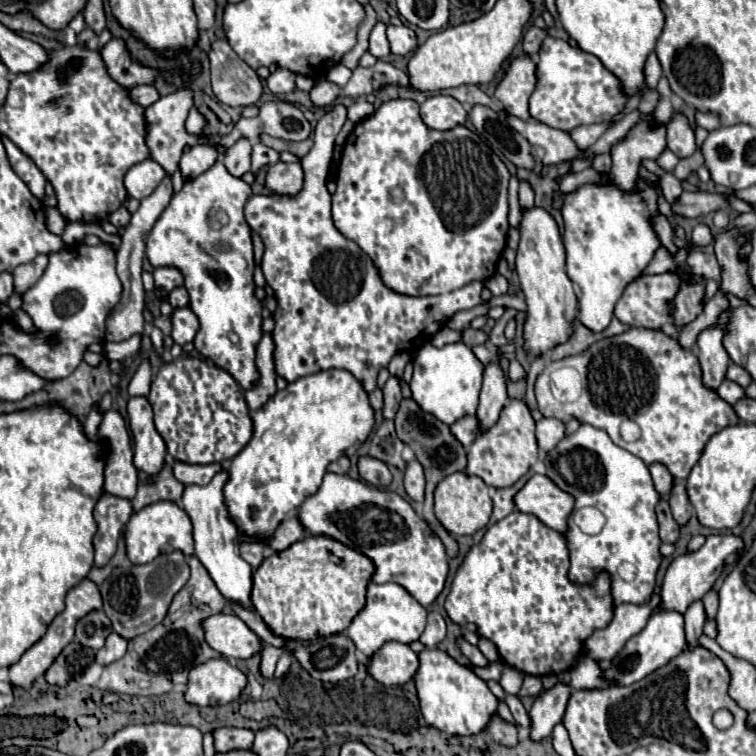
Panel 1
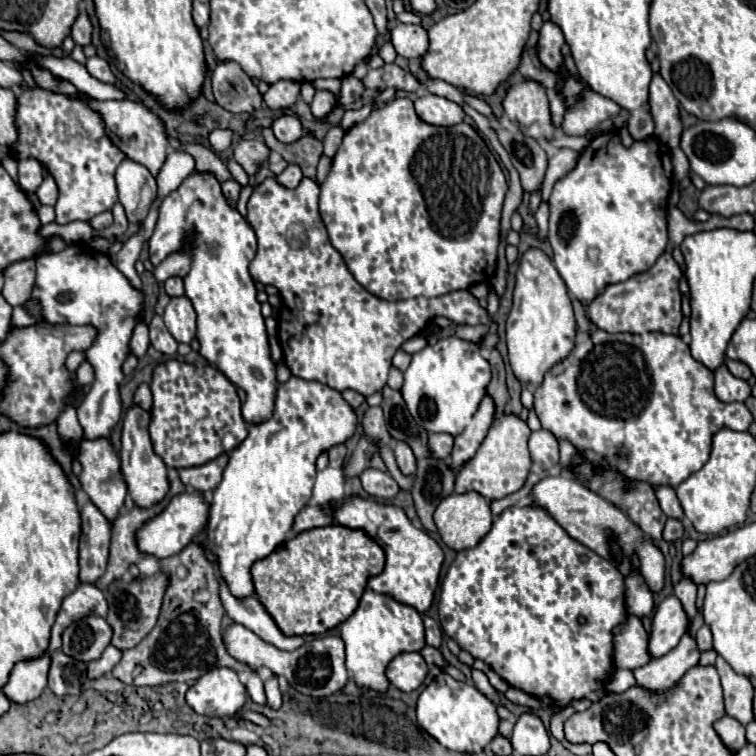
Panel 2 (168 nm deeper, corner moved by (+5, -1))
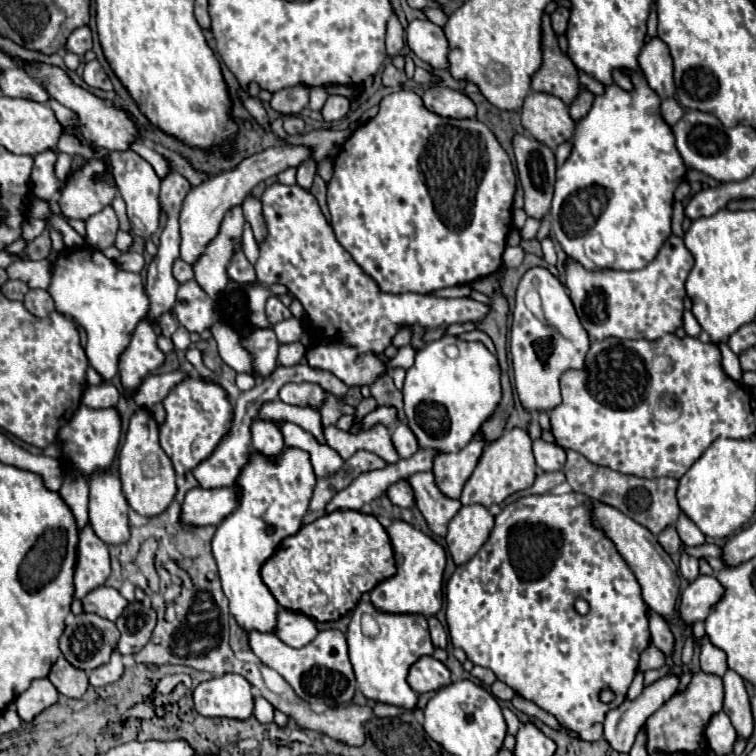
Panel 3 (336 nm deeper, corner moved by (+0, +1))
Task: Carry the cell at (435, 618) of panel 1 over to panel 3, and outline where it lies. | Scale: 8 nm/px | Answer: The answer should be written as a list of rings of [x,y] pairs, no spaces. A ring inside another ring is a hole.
[[[431,616],[427,620],[429,620],[429,632],[431,632],[433,646],[435,648],[445,648],[447,646],[447,632],[445,632],[445,628],[441,626],[441,622],[435,616]]]

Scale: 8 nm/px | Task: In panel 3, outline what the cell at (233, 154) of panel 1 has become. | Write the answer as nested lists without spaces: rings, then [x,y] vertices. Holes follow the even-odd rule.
[[[241,206],[231,208],[223,218],[217,236],[209,242],[209,248],[205,248],[205,256],[201,256],[197,264],[193,264],[195,280],[209,296],[225,294],[223,290],[229,282],[227,268],[231,264],[233,254],[241,248],[243,226],[245,218]]]

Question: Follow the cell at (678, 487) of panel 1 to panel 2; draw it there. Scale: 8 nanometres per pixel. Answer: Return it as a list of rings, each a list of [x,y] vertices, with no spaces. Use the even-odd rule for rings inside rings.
[[[670,518],[668,522],[666,522],[666,526],[664,526],[664,540],[668,540],[668,542],[674,542],[674,540],[678,540],[678,538],[682,538],[684,536],[684,524],[682,524],[682,520],[678,520],[678,518]]]

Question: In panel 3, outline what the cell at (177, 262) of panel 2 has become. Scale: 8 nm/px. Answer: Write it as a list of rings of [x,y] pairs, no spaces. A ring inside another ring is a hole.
[[[281,146],[281,148],[269,148],[261,154],[255,154],[251,158],[245,158],[235,170],[223,172],[211,180],[201,182],[199,186],[193,186],[189,190],[189,194],[183,200],[181,206],[181,214],[179,214],[179,224],[181,224],[181,244],[180,258],[188,264],[193,265],[199,256],[203,253],[211,238],[215,238],[221,220],[225,216],[225,212],[229,212],[229,208],[241,204],[245,200],[245,196],[263,180],[277,176],[279,172],[287,170],[287,168],[297,168],[299,164],[303,164],[307,158],[311,156],[309,148],[305,146]]]

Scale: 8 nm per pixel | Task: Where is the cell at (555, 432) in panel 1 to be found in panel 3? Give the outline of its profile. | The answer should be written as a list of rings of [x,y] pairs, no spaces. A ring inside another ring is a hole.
[[[541,438],[533,442],[533,454],[535,454],[537,466],[543,472],[557,472],[557,470],[563,470],[565,466],[565,450]]]

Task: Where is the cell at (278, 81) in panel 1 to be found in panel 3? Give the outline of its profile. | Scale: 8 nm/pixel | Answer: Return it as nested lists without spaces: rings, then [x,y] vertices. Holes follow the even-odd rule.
[[[293,86],[283,88],[273,94],[271,108],[279,114],[299,114],[309,104],[309,88],[307,86]]]

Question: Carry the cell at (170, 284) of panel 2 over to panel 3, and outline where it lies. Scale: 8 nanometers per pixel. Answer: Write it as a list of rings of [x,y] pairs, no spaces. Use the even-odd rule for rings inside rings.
[[[177,258],[175,264],[173,264],[173,276],[175,276],[175,280],[177,280],[179,284],[191,280],[191,278],[193,278],[193,268],[191,268],[191,264],[185,264],[185,260]]]

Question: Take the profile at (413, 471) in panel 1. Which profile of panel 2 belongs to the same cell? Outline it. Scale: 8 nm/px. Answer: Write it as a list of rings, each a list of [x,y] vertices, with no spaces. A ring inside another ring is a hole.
[[[396,442],[394,456],[396,456],[396,462],[398,462],[402,474],[414,474],[416,472],[416,458],[414,458],[412,450],[408,448],[408,444]]]

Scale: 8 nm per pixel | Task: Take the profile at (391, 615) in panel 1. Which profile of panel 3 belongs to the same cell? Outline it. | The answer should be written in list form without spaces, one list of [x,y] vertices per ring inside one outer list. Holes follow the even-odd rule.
[[[365,602],[365,604],[359,604],[351,612],[347,642],[349,642],[349,658],[351,658],[351,664],[353,664],[353,670],[357,676],[357,684],[359,684],[359,690],[363,692],[363,696],[369,700],[375,700],[375,702],[393,704],[393,706],[399,706],[405,710],[415,710],[419,694],[413,692],[413,688],[409,688],[407,672],[421,656],[433,654],[433,650],[435,650],[429,640],[427,620],[419,614],[385,614],[385,612],[375,610],[371,602]],[[363,612],[371,614],[381,628],[381,634],[373,640],[369,640],[361,634],[359,618]]]

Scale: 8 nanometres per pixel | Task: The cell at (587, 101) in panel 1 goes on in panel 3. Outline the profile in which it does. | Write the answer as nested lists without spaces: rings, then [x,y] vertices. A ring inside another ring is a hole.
[[[559,6],[559,8],[557,8],[553,14],[551,14],[553,30],[555,30],[557,34],[565,32],[565,28],[567,28],[567,20],[569,20],[569,10],[567,10],[565,6]]]

